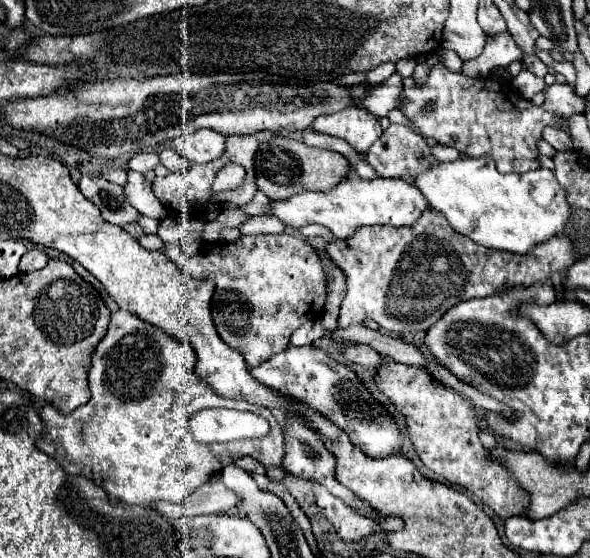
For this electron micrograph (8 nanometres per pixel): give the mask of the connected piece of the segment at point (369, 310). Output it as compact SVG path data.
M426 209L416 223L410 227L392 227L392 225L372 225L364 227L354 233L354 237L342 241L336 239L328 243L326 253L332 261L344 271L348 293L340 307L338 327L346 329L354 323L374 321L382 331L390 331L394 335L418 335L428 331L432 323L436 323L452 305L476 297L488 297L494 291L510 285L532 285L540 279L550 279L554 271L564 273L574 263L572 259L572 237L552 237L546 243L538 243L524 255L512 255L510 251L492 251L472 243L472 239L464 239L464 235L456 235L448 221L432 211Z

